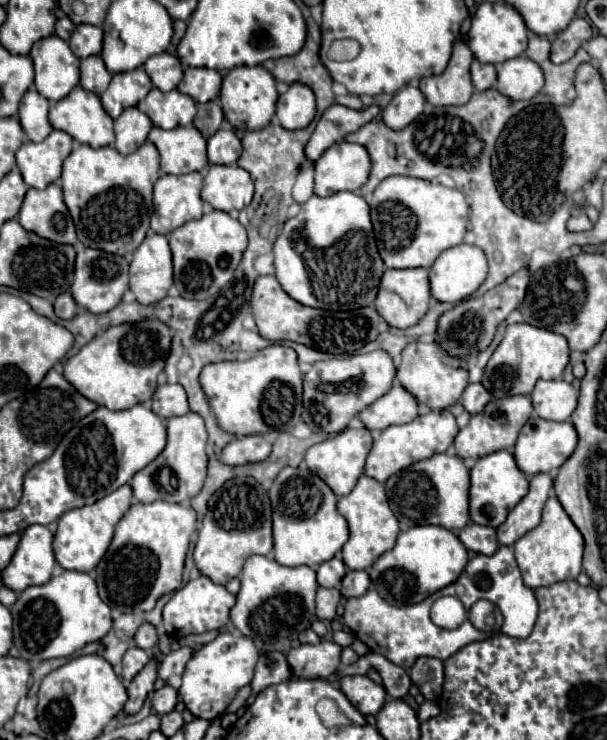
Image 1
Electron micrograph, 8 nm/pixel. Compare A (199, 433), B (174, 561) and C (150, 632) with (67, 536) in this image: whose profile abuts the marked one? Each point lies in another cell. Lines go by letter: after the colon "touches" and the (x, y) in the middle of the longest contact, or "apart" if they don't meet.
A: touches (132, 492)
B: touches (112, 537)
C: apart

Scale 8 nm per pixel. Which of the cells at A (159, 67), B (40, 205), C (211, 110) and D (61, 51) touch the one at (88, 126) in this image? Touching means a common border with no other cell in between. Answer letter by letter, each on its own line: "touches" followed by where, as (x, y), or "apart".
A: apart
B: apart
C: apart
D: touches (65, 96)

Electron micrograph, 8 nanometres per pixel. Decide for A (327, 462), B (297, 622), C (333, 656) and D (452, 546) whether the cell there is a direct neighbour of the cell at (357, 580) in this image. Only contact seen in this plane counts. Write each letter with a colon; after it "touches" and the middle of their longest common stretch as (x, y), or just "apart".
A: apart
B: apart
C: apart
D: touches (369, 578)

